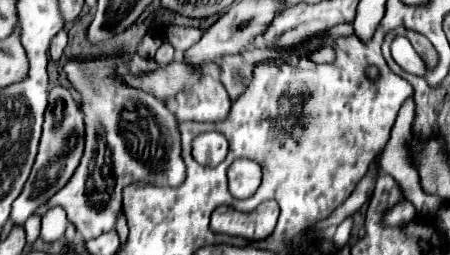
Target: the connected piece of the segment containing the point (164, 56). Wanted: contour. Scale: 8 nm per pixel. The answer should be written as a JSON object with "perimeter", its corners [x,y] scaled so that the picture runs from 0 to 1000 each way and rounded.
{"perimeter":[[[362,165],[356,196],[347,204],[347,251],[369,259],[369,243],[382,243],[387,224],[387,188],[373,165]]]}

